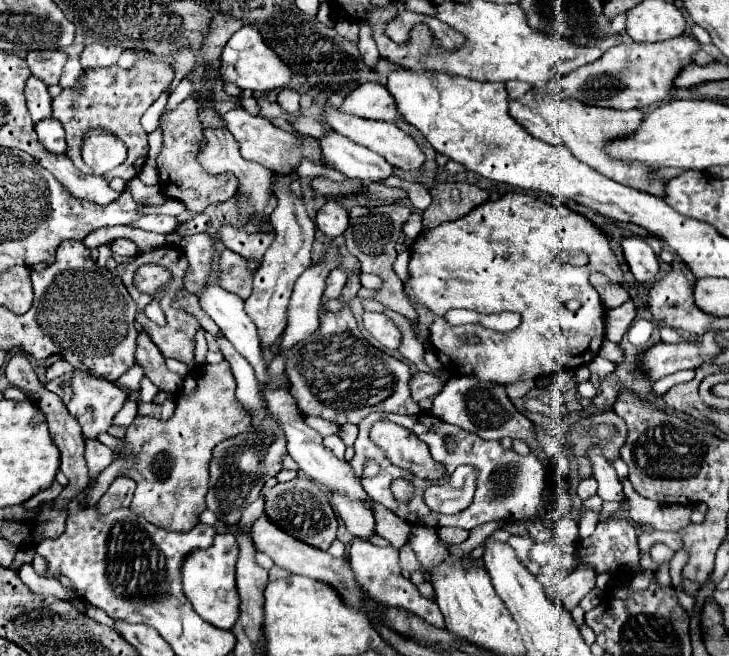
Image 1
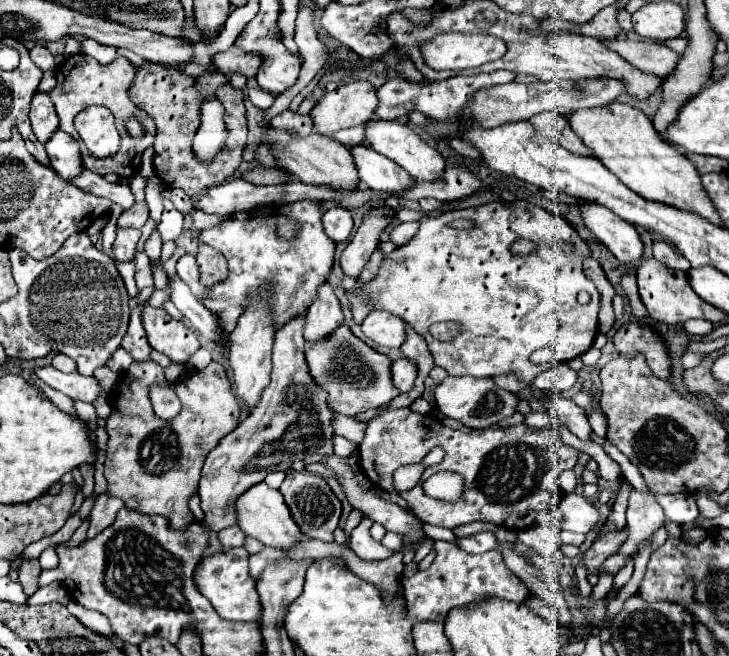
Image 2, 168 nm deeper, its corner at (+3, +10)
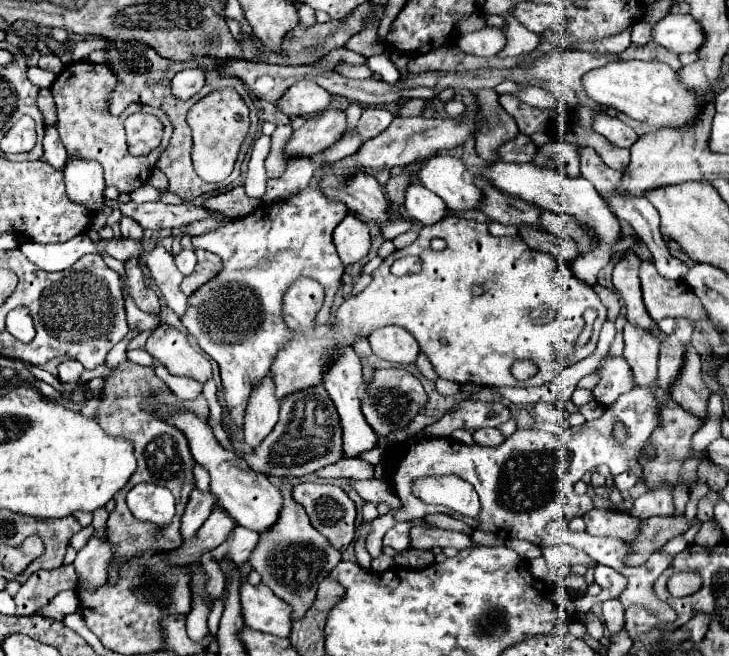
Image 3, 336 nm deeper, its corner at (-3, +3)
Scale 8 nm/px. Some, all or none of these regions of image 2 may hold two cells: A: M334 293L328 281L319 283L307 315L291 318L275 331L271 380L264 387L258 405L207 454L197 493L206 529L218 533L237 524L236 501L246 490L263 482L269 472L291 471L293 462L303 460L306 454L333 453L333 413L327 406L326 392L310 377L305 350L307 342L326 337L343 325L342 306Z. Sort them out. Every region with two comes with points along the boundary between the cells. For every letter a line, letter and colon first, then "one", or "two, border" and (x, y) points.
A: two, border (307, 315), (303, 330), (303, 337), (307, 341)

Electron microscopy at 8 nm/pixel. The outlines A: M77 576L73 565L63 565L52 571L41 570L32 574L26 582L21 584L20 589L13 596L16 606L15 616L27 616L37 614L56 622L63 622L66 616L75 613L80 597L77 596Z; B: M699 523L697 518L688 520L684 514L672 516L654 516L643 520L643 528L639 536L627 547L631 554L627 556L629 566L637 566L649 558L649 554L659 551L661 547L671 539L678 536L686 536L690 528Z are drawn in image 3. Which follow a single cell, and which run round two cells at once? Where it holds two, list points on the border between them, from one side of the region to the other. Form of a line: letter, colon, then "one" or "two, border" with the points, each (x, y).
A: two, border (74, 590), (64, 589), (60, 591), (35, 613)
B: one

